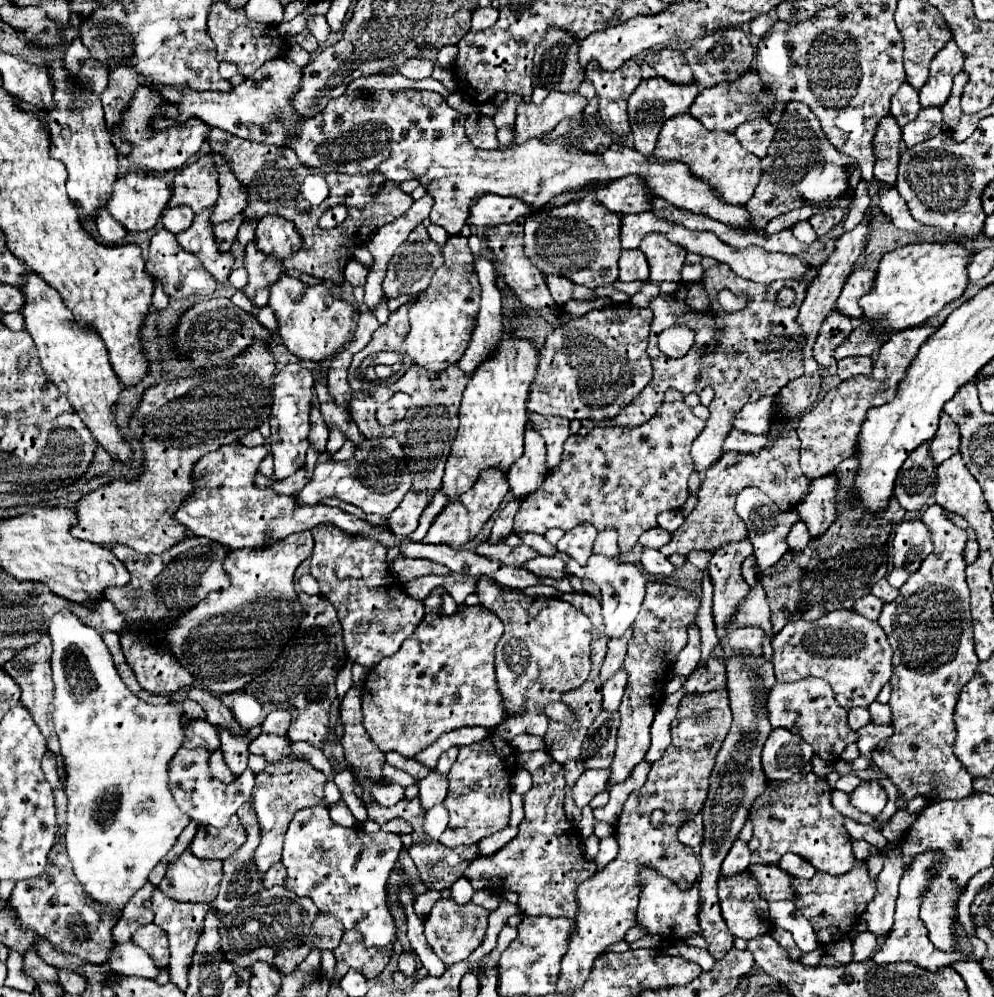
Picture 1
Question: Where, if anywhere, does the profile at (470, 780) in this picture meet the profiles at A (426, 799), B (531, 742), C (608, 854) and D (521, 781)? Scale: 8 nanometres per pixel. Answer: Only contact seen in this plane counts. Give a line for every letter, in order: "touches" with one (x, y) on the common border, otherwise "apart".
A: touches (447, 788)
B: touches (513, 747)
C: apart
D: touches (510, 778)

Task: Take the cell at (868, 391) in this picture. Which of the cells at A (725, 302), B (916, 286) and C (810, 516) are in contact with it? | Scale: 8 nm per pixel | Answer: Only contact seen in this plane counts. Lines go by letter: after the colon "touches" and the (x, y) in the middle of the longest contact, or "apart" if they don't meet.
A: apart
B: touches (905, 330)
C: touches (820, 477)

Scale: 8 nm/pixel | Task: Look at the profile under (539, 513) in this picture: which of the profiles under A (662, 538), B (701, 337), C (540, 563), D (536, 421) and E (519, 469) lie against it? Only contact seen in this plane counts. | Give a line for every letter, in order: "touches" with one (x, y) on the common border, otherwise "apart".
A: touches (645, 531)
B: touches (647, 419)
C: apart
D: touches (561, 455)
E: touches (537, 487)

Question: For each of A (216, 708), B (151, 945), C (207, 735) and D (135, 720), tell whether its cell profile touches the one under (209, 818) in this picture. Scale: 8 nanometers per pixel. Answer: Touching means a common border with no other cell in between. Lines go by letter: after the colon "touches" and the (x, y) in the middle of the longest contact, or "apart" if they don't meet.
A: apart
B: apart
C: touches (197, 747)
D: touches (171, 791)

